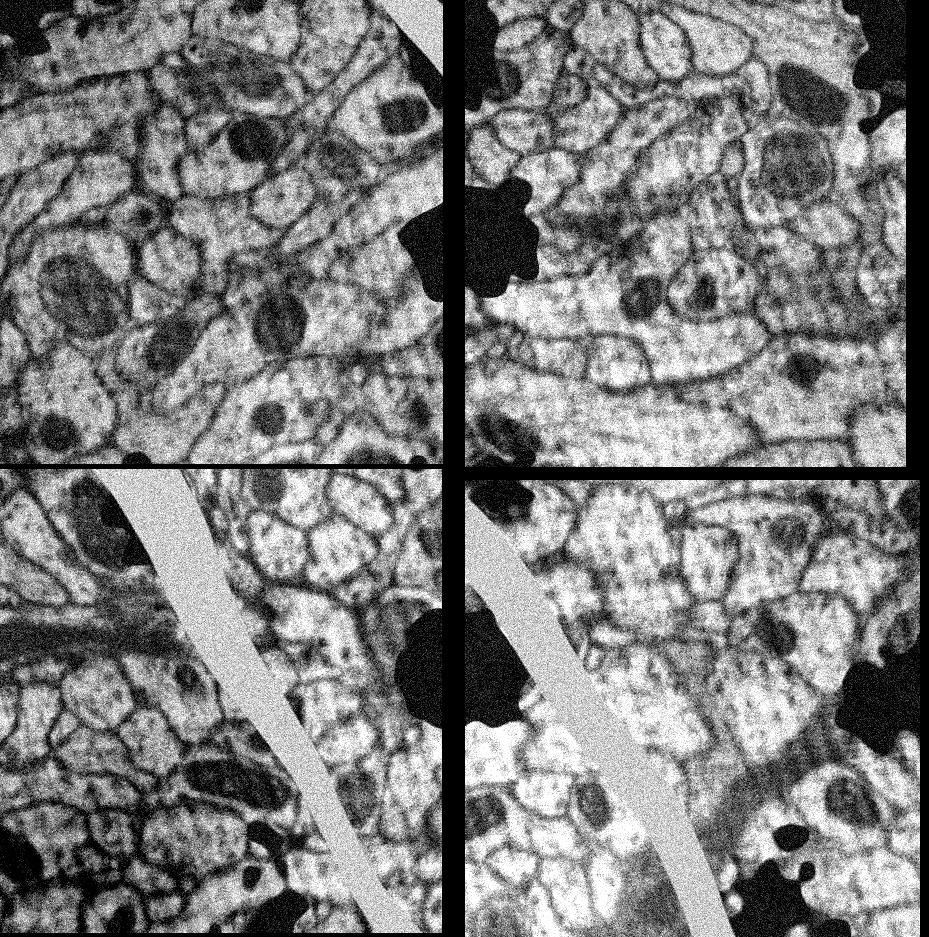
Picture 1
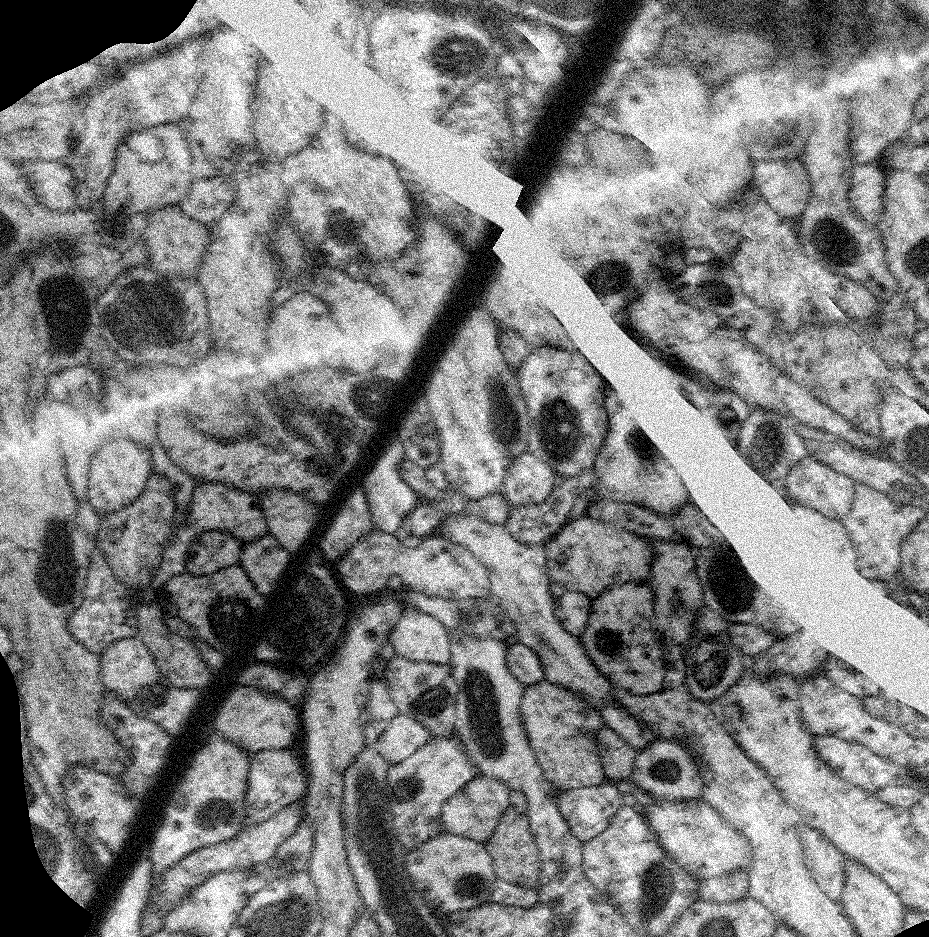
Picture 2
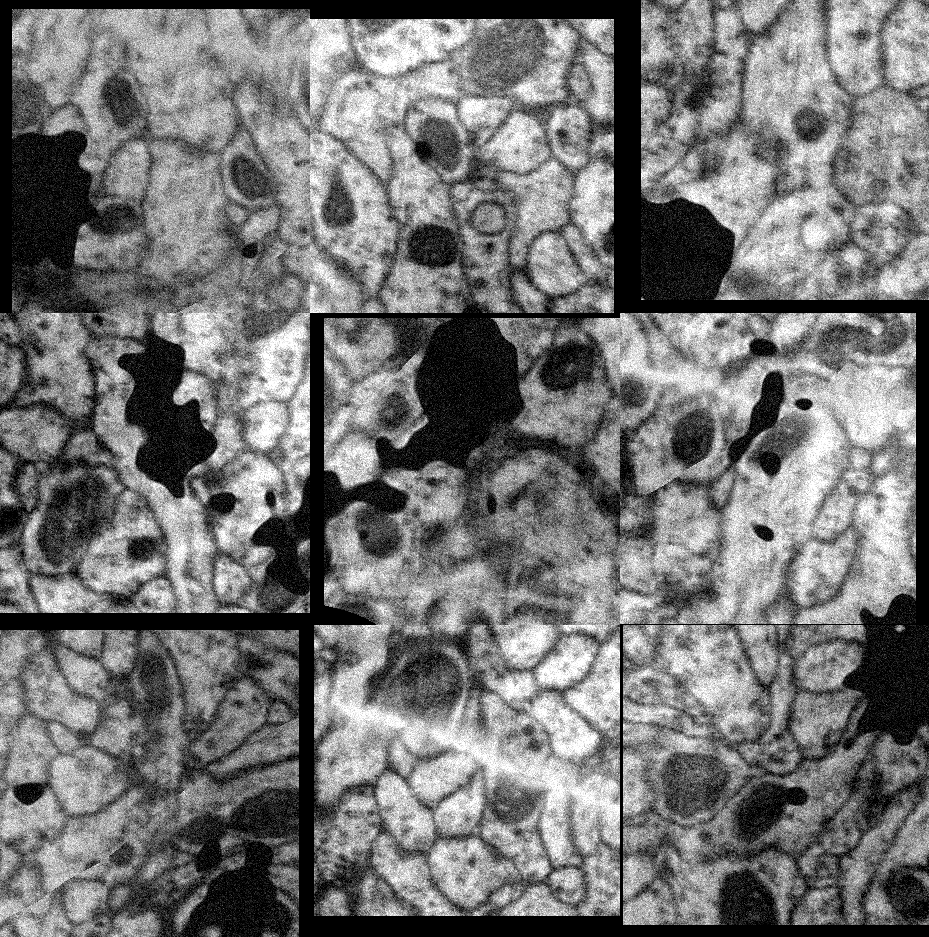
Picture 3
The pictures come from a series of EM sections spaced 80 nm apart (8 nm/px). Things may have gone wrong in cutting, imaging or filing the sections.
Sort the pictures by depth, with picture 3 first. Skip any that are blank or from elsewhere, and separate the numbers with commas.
3, 1, 2

